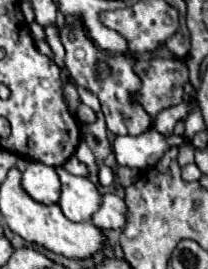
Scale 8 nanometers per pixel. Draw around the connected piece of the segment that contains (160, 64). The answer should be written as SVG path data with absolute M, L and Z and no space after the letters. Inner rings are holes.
M137 59L135 73L141 77L141 87L131 99L139 103L151 117L161 109L177 105L183 95L183 83L189 79L185 61L179 59Z

